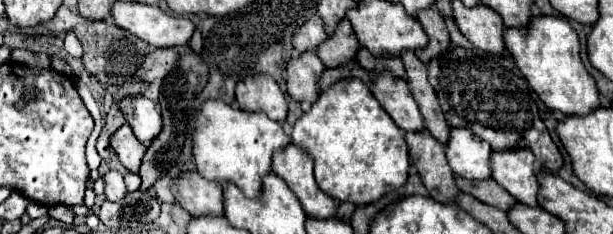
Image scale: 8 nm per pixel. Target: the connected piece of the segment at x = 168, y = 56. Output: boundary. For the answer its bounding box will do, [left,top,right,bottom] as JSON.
[133,48,179,82]

